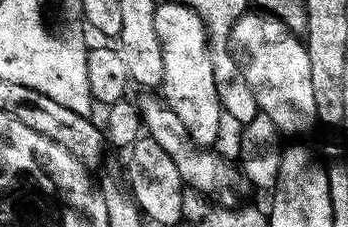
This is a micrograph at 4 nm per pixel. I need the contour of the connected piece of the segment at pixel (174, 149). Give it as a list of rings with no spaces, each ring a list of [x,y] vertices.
[[[143,93],[140,99],[137,99],[139,115],[143,119],[143,131],[169,153],[173,165],[177,165],[177,173],[181,173],[184,184],[195,191],[200,191],[203,195],[208,195],[212,199],[212,204],[219,207],[234,207],[237,199],[235,193],[241,183],[240,172],[231,165],[227,159],[222,159],[219,155],[214,155],[214,150],[198,147],[197,144],[189,137],[189,129],[181,125],[181,117],[173,113],[169,104],[163,102],[162,98],[155,93]]]

